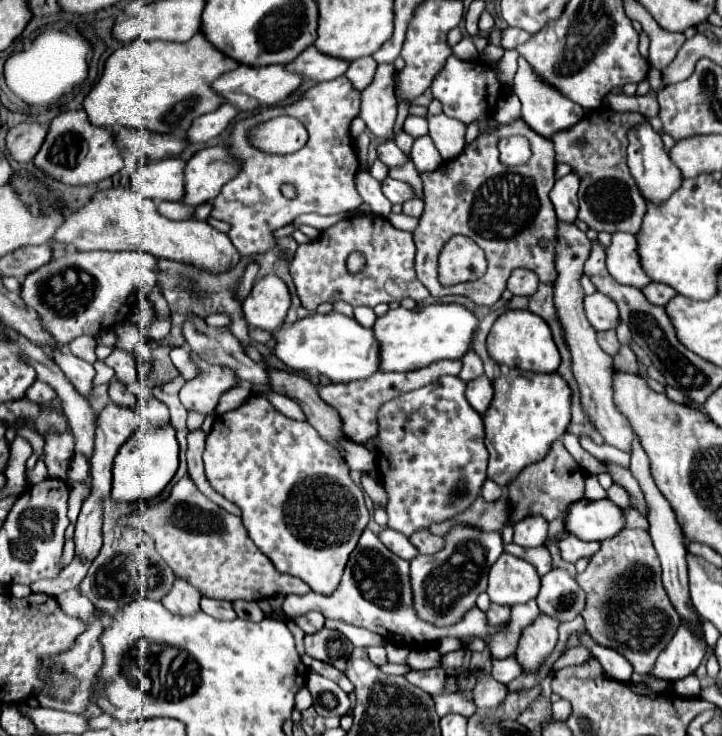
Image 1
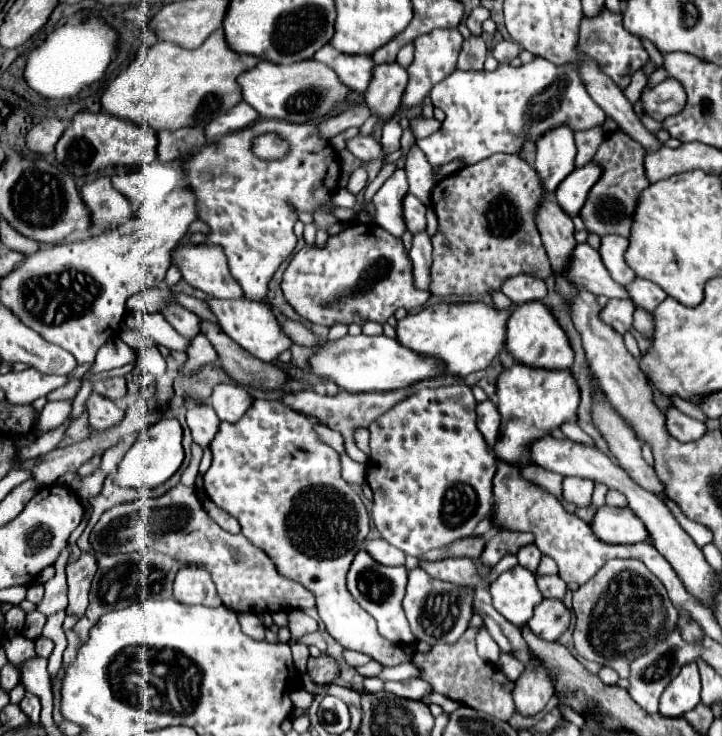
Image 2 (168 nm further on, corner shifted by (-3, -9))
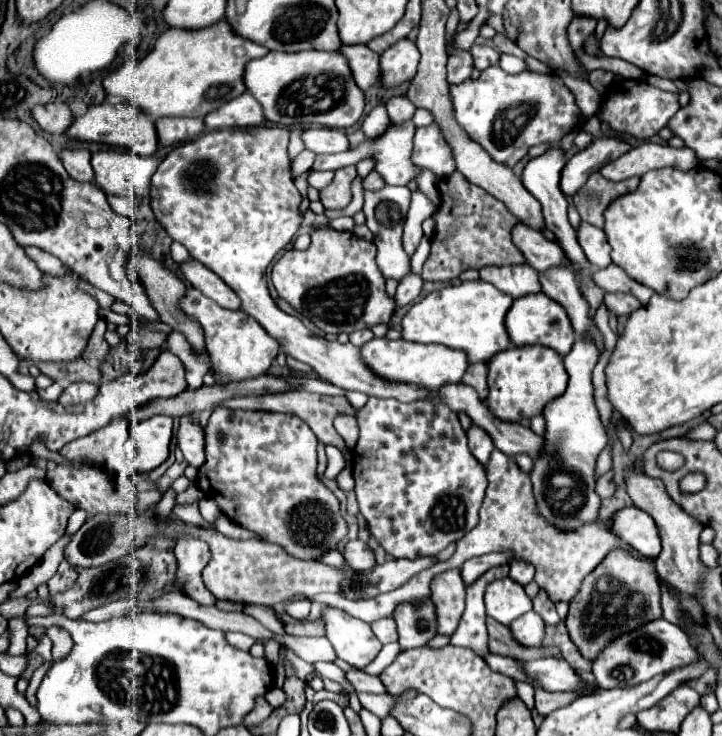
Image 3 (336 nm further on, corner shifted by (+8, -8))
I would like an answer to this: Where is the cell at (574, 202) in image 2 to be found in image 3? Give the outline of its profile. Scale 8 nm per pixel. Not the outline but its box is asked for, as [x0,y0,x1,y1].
[562,138,632,196]

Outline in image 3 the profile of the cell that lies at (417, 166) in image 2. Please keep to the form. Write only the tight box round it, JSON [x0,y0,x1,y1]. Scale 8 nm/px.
[312,122,441,207]

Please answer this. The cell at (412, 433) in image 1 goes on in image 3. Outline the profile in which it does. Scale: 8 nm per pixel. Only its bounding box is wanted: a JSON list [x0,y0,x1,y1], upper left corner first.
[352,398,486,558]

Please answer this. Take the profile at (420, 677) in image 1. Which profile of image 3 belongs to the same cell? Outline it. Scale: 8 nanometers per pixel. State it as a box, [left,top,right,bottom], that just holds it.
[346,670,384,694]

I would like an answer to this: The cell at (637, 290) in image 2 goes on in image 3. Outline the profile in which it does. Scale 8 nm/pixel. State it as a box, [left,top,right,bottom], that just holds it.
[594,264,654,304]

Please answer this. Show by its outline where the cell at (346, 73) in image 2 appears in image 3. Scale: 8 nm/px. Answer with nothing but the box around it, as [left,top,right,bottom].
[338,44,380,90]

